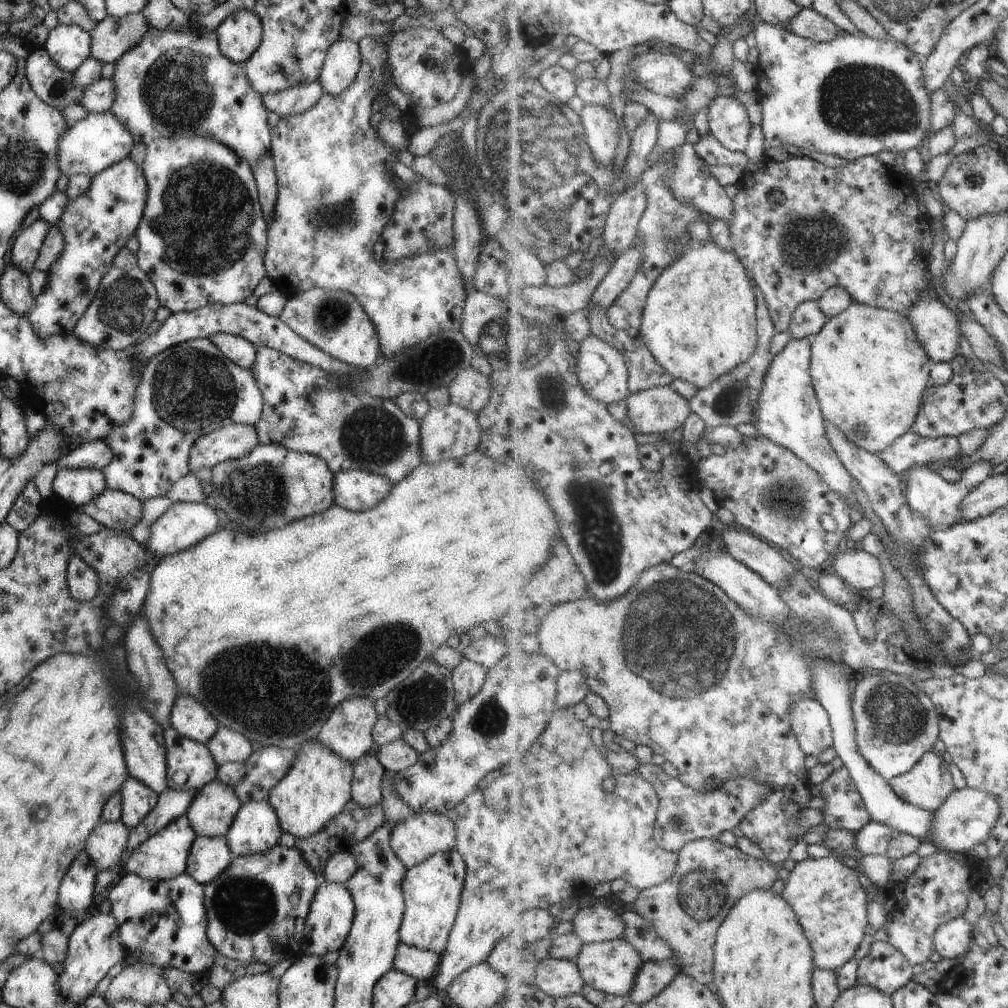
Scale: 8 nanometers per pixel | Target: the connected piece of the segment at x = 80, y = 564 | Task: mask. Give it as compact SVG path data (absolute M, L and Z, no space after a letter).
M77 555L68 558L66 572L69 575L66 579L69 585L68 591L77 599L83 599L97 592L98 578L96 571L85 564Z

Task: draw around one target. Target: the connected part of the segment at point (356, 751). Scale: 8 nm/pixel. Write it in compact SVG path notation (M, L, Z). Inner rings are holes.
M354 696L342 700L329 713L328 719L319 729L315 741L325 745L343 760L350 763L357 760L357 758L369 752L369 748L373 746L370 732L378 715L373 709L373 705L374 701L364 696Z

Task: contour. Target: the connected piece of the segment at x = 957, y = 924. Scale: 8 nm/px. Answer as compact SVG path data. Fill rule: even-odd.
M965 918L952 920L937 931L936 952L942 958L954 959L965 956L972 947L971 937L975 927L972 927Z

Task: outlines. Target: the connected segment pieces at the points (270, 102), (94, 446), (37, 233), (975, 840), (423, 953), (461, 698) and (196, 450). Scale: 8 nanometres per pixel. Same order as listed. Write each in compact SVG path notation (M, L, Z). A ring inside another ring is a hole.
M318 80L298 84L274 93L261 96L267 112L275 112L279 117L302 113L311 108L323 94Z
M99 440L89 441L84 445L71 449L69 452L61 455L54 463L56 464L56 472L62 468L94 468L101 470L113 457L113 453L109 447Z
M37 217L30 226L22 230L10 247L9 263L27 274L33 268L33 261L50 226L50 224Z
M969 786L957 789L945 804L933 813L932 837L928 838L928 842L936 845L937 851L971 852L975 846L987 842L1001 814L1003 812L1001 812L999 798Z
M401 941L397 943L392 960L392 967L411 975L419 982L428 984L436 972L438 954L430 950L407 946Z
M462 658L452 671L453 700L459 706L469 700L483 684L486 668Z
M230 424L206 435L201 435L188 452L188 469L194 473L199 468L211 468L214 464L227 459L236 459L251 452L258 443L255 429L251 425Z

